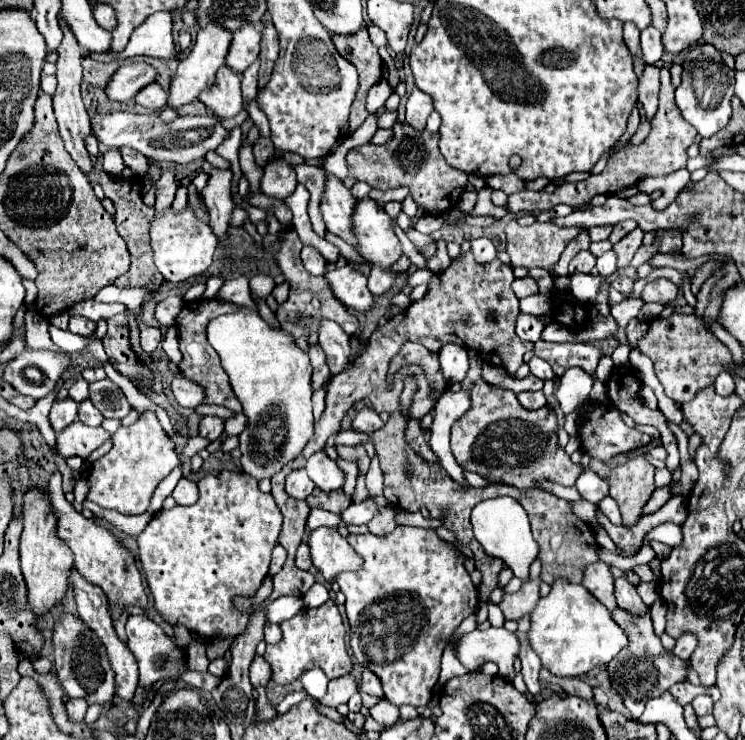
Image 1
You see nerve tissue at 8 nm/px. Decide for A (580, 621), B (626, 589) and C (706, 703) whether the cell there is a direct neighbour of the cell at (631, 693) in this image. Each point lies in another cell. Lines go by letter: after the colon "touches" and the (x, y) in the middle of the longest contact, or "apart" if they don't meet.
A: touches (624, 633)
B: touches (632, 613)
C: apart

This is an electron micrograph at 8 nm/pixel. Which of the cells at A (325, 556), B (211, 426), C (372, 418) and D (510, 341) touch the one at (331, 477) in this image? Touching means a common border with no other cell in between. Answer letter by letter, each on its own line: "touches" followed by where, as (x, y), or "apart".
A: apart
B: apart
C: apart
D: touches (314, 453)

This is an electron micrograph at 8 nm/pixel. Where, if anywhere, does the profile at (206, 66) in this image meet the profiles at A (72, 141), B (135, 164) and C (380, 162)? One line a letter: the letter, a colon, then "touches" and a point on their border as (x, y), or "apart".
A: apart
B: apart
C: apart

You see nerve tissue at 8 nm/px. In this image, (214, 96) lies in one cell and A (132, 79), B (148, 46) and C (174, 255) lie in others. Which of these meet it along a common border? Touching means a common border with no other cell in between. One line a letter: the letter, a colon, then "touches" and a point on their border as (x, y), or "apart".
A: apart
B: apart
C: apart

